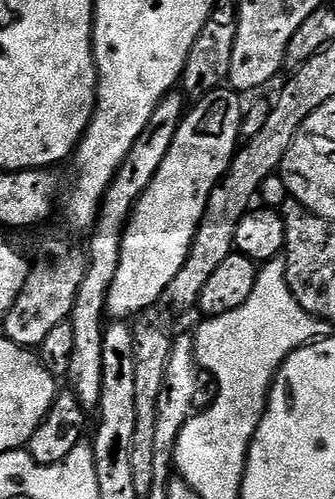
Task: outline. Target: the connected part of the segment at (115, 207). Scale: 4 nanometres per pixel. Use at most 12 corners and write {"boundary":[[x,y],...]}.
{"boundary":[[184,94],[159,101],[107,189],[73,306],[68,386],[101,405],[109,290],[121,238],[181,120]]}

